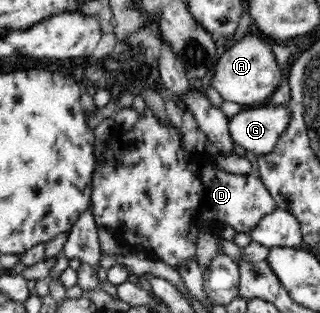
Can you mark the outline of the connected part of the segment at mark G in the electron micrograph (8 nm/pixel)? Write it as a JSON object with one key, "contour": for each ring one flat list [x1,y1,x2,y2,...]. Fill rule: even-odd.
{"contour":[[283,105,243,107,228,119,229,135,236,146,255,157,271,154,279,134,287,127,288,111]]}

